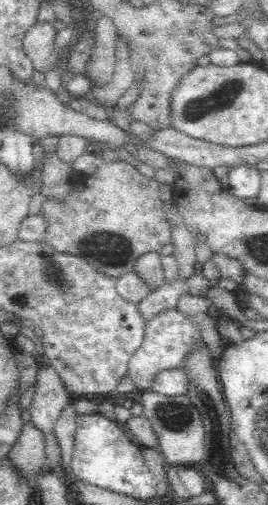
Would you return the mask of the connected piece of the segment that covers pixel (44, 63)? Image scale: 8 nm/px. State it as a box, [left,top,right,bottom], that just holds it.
[22,22,60,72]

